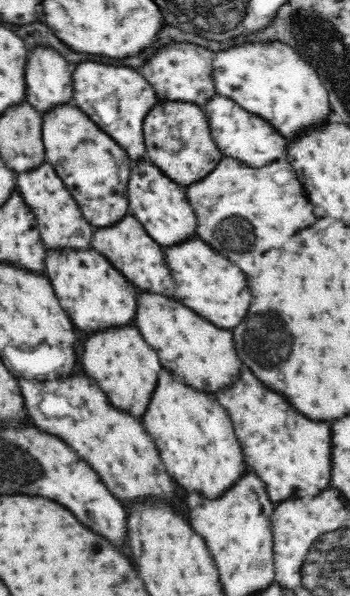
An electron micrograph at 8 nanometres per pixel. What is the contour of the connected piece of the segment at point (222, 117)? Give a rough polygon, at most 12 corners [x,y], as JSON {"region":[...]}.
{"region":[[216,95],[203,107],[223,157],[263,167],[287,141],[263,118]]}

